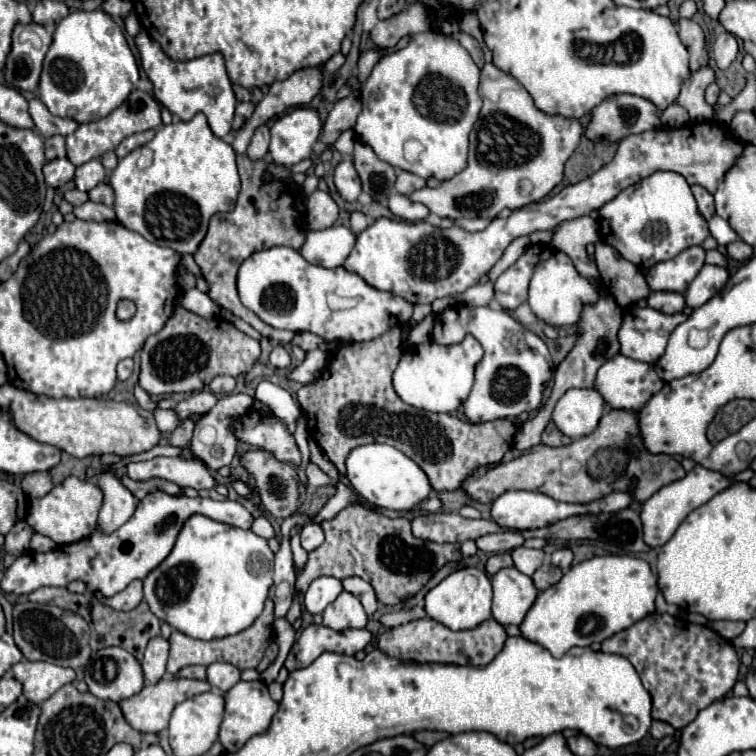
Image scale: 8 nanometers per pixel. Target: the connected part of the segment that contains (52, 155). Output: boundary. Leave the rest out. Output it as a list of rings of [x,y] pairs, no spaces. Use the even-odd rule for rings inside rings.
[[[54,135],[48,137],[46,141],[46,159],[58,159],[58,157],[66,157],[66,145],[64,145],[64,137],[62,135]]]

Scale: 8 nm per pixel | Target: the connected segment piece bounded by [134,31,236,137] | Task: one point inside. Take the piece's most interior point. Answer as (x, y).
(185, 88)

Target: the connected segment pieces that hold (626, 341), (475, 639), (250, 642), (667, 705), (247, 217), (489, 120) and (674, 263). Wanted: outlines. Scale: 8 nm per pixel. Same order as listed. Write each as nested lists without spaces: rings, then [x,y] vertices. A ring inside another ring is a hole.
[[[626,307],[618,331],[620,353],[634,361],[656,363],[664,355],[670,333],[684,321],[684,313],[664,315],[650,307]]]
[[[424,617],[418,621],[410,621],[406,625],[398,625],[394,629],[386,629],[378,637],[378,647],[404,661],[416,661],[416,663],[454,663],[454,665],[488,665],[504,647],[506,631],[500,623],[494,619],[484,621],[476,629],[468,631],[450,631],[442,623]]]
[[[266,601],[264,613],[254,621],[252,627],[244,629],[242,633],[224,637],[224,639],[212,639],[212,641],[200,641],[200,639],[192,639],[180,631],[172,631],[170,635],[170,659],[168,659],[168,673],[176,673],[178,669],[186,667],[186,665],[210,665],[214,661],[226,661],[232,663],[238,669],[250,669],[250,667],[258,667],[260,659],[264,657],[264,651],[268,647],[268,643],[272,641],[272,623],[274,623],[274,607],[272,601]]]
[[[652,613],[632,627],[604,639],[602,651],[622,655],[634,665],[652,697],[652,717],[670,723],[674,729],[686,727],[700,709],[730,693],[740,669],[738,653],[728,639],[710,627],[680,621],[668,613]]]
[[[238,155],[238,171],[240,171],[240,179],[242,179],[242,191],[238,195],[234,211],[218,213],[212,217],[208,235],[200,243],[198,251],[194,253],[194,259],[200,265],[200,269],[204,271],[206,283],[210,285],[210,297],[218,305],[234,311],[234,315],[238,315],[240,319],[250,323],[262,337],[288,347],[294,337],[292,331],[280,331],[280,329],[270,327],[268,323],[264,323],[258,315],[254,315],[250,309],[246,309],[240,303],[240,297],[236,291],[236,271],[238,271],[240,263],[256,251],[270,249],[276,245],[286,245],[292,249],[302,247],[306,233],[300,227],[300,215],[294,207],[294,187],[288,187],[282,181],[288,175],[288,169],[274,165],[274,163],[266,165],[264,161],[252,161],[246,155]],[[264,169],[274,175],[274,181],[264,183],[264,179],[262,179]]]
[[[494,63],[484,65],[482,77],[486,77],[486,81],[484,81],[486,91],[482,91],[484,107],[482,107],[480,117],[474,123],[474,129],[470,133],[468,167],[464,171],[460,171],[456,177],[442,181],[436,189],[424,187],[424,189],[408,195],[412,201],[424,203],[438,217],[448,217],[448,219],[494,217],[502,209],[518,209],[528,203],[544,199],[562,181],[564,163],[572,155],[572,151],[578,147],[582,131],[584,131],[578,119],[566,119],[562,115],[542,113],[534,105],[528,91],[514,77],[500,71]]]
[[[690,247],[676,255],[674,259],[662,261],[648,269],[646,283],[652,291],[676,291],[686,293],[692,279],[700,273],[704,265],[706,251],[702,247]]]

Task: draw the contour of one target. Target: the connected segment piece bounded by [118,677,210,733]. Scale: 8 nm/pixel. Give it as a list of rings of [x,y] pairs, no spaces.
[[[168,677],[168,679],[160,679],[154,685],[146,685],[138,695],[134,695],[130,699],[124,699],[118,705],[120,705],[126,721],[132,725],[132,729],[136,729],[140,733],[160,733],[160,731],[164,731],[168,727],[168,719],[170,719],[170,713],[172,713],[176,703],[180,703],[184,699],[190,699],[194,695],[200,695],[204,691],[210,691],[208,681]]]

